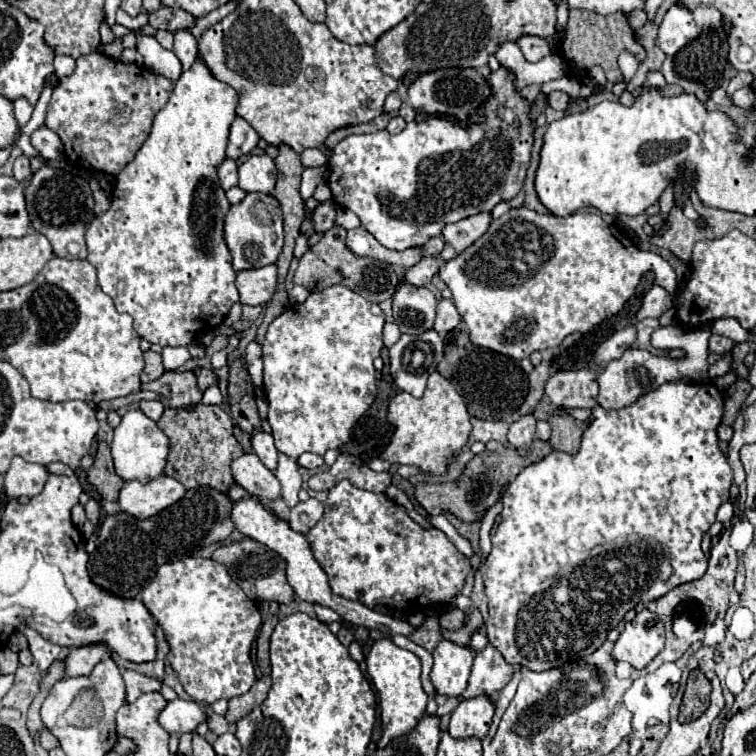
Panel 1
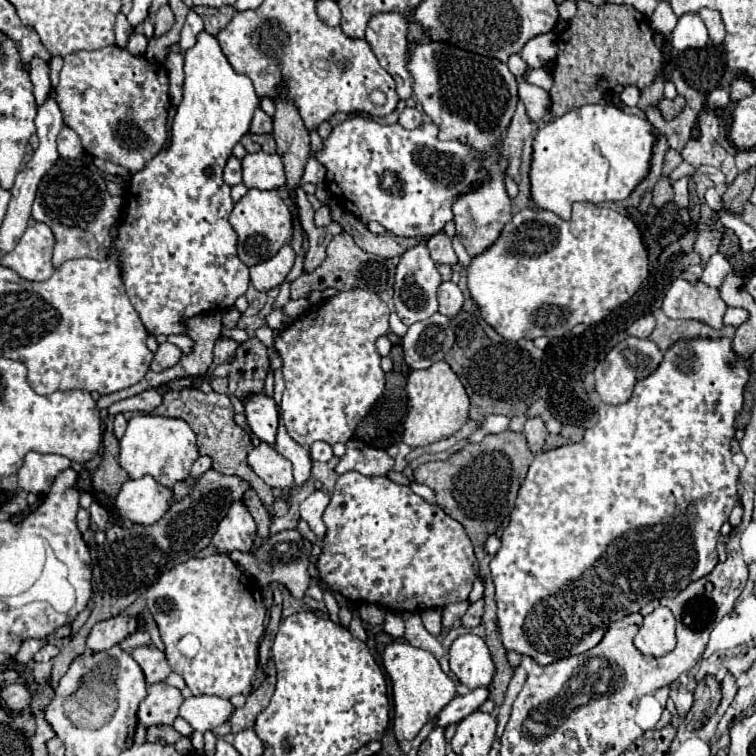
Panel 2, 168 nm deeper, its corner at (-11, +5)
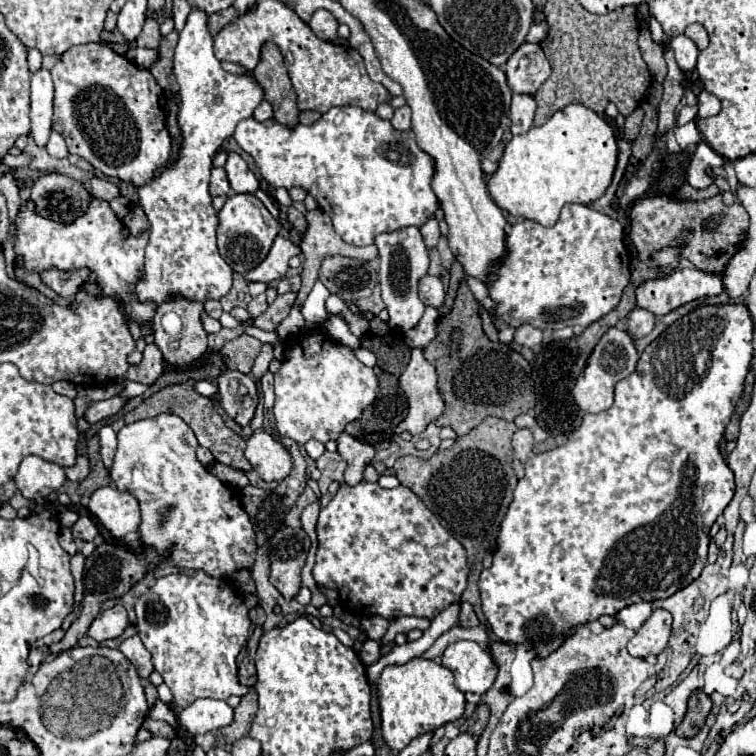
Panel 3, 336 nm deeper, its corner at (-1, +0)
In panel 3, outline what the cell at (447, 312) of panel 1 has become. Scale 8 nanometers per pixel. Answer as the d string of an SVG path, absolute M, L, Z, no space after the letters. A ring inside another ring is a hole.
M425 275L421 281L419 281L419 299L425 303L425 305L431 305L435 309L439 309L445 301L445 289L443 289L443 283L439 277L431 277L431 275Z

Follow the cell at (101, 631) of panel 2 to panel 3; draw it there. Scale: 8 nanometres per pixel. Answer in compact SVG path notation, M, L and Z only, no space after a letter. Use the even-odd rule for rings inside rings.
M115 605L113 609L107 609L103 611L89 627L87 635L99 643L107 641L107 639L115 639L119 637L125 629L129 627L129 621L127 621L127 613L123 607Z

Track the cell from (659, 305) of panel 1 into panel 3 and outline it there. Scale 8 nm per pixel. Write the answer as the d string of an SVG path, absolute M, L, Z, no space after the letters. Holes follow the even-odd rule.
M677 269L663 279L643 283L637 289L637 305L661 317L691 301L715 297L721 291L721 275L709 275L697 269Z

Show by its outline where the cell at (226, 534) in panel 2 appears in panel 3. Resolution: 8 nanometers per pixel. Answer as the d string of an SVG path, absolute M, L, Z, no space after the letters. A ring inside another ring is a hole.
M165 413L165 415L157 415L157 417L153 417L153 419L141 419L141 421L135 421L135 423L131 423L131 425L125 425L119 433L117 433L117 437L119 437L119 445L117 445L117 451L115 451L115 459L113 459L113 467L111 467L111 477L113 477L113 483L115 483L115 487L119 489L119 491L129 491L131 495L135 495L137 499L139 499L139 505L141 505L141 527L139 527L139 531L141 531L141 541L145 543L145 545L151 545L151 547L155 547L159 553L165 553L165 551L169 551L169 549L173 549L171 551L171 561L177 565L177 567L185 567L185 569L195 569L195 571L205 571L205 573L209 573L209 575L213 575L213 577L229 577L233 571L237 571L237 569L241 569L241 567L247 567L247 569L251 569L253 567L253 559L255 559L255 531L253 531L253 525L251 525L251 521L249 521L249 515L245 513L245 509L241 507L241 497L239 497L239 493L233 489L229 489L227 485L223 485L217 477L213 477L199 461L197 461L197 457L195 457L195 449L199 447L199 443L197 443L197 439L195 439L195 433L191 431L191 427L181 419L181 417L177 417L177 415L171 415L171 413Z

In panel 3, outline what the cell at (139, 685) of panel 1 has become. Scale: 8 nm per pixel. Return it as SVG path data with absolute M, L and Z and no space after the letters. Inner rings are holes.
M135 633L133 637L125 639L121 645L119 645L119 651L133 663L133 667L137 669L137 675L147 681L149 675L153 673L153 663L151 663L151 653L145 649L139 633Z

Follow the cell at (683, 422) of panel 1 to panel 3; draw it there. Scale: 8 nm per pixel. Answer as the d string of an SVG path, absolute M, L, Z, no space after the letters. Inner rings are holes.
M707 305L707 307L695 309L693 313L675 321L665 333L661 333L651 345L645 347L637 363L637 369L627 379L621 379L615 385L615 403L611 409L597 415L585 415L581 427L571 433L565 445L553 451L533 455L527 461L525 477L519 479L515 495L513 495L513 503L509 505L509 511L501 523L501 531L497 537L497 551L493 553L493 565L489 569L483 569L479 577L479 591L483 595L483 601L481 601L483 613L495 637L501 643L523 645L527 651L533 651L535 657L547 657L553 651L557 651L557 647L561 647L561 643L565 643L565 639L569 639L569 635L573 635L573 631L579 625L597 621L601 615L613 617L621 609L633 603L667 599L701 575L707 563L707 547L709 547L709 543L705 543L705 533L709 535L711 525L717 521L717 517L733 499L733 489L735 489L733 473L719 451L719 441L723 439L723 431L727 423L731 421L735 401L743 393L745 375L749 373L749 363L753 359L751 341L753 341L753 319L747 307Z

